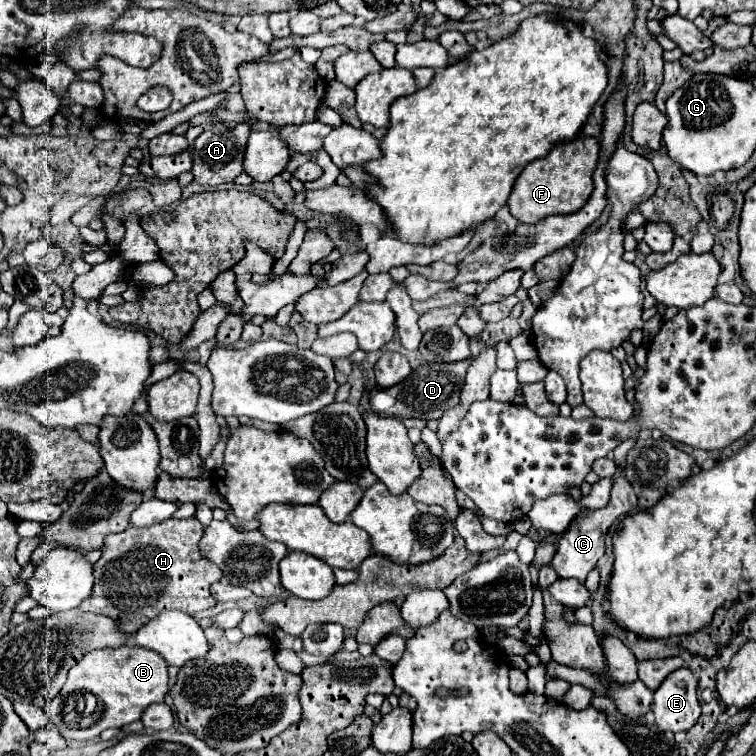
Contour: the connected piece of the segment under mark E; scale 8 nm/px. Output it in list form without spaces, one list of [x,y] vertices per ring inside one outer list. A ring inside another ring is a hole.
[[[688,668],[672,672],[654,692],[652,714],[662,731],[690,730],[700,716],[698,680]]]

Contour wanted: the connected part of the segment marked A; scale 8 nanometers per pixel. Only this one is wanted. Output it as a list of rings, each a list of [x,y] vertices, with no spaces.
[[[212,124],[204,130],[192,148],[192,174],[194,182],[208,188],[218,188],[222,184],[234,182],[242,172],[242,158],[246,156],[246,140],[250,138],[250,128],[246,124],[236,124],[234,128],[222,128],[222,124]]]

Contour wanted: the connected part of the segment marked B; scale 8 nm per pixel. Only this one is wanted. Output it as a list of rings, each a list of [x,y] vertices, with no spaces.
[[[140,646],[104,648],[86,654],[74,668],[70,668],[64,688],[44,710],[66,740],[92,740],[106,728],[122,728],[140,720],[142,710],[154,702],[164,702],[166,692],[166,660],[158,652]]]

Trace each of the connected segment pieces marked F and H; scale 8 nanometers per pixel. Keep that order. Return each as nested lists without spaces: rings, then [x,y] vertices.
[[[574,138],[566,144],[558,144],[546,158],[534,160],[518,176],[514,190],[508,198],[510,212],[524,224],[536,224],[538,220],[552,214],[572,214],[578,212],[590,198],[594,184],[592,174],[600,160],[600,140],[598,138]]]
[[[170,518],[170,520],[158,522],[154,526],[146,526],[146,528],[130,526],[128,530],[124,530],[120,534],[106,536],[104,546],[102,546],[102,558],[94,564],[96,584],[92,590],[92,598],[86,600],[84,608],[90,608],[88,602],[94,602],[96,596],[112,596],[112,606],[118,606],[116,614],[114,614],[116,608],[112,608],[112,616],[114,616],[120,632],[124,632],[128,636],[136,634],[146,622],[150,622],[154,616],[158,616],[164,610],[180,610],[180,612],[194,616],[200,610],[212,608],[216,604],[216,600],[210,594],[210,586],[214,582],[220,582],[222,572],[216,564],[212,564],[210,560],[206,560],[200,554],[198,542],[200,542],[202,534],[204,534],[204,530],[196,518],[190,518],[190,520]]]

